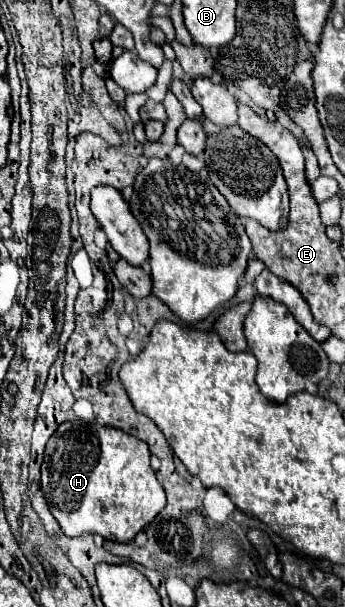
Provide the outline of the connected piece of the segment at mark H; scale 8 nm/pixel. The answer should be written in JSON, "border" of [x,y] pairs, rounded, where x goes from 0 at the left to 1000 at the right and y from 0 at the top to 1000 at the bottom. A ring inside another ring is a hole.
{"border":[[[200,694],[165,703],[130,736],[119,763],[119,809],[142,829],[148,848],[165,855],[194,885],[287,878],[299,888],[374,895],[478,835],[478,809],[432,763],[432,736],[351,707],[299,703],[287,697]]]}

